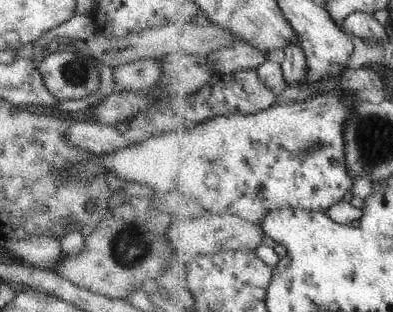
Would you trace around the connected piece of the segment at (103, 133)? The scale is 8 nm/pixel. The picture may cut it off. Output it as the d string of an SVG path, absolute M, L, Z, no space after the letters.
M75 122L67 128L67 142L93 154L111 154L129 146L122 136L122 127L99 122Z

